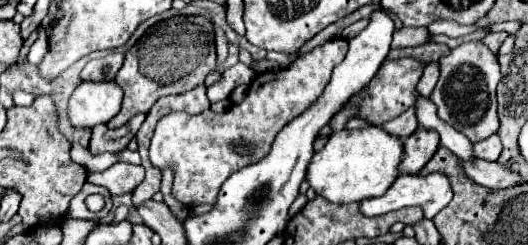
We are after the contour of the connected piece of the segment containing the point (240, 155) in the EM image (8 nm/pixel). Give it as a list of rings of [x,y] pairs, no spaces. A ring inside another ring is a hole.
[[[329,40],[301,56],[289,68],[257,74],[249,84],[245,100],[227,108],[223,114],[207,110],[195,116],[185,112],[171,112],[163,116],[151,138],[149,158],[159,170],[173,170],[173,196],[187,208],[215,204],[225,178],[267,154],[275,134],[321,96],[333,68],[345,58],[345,54],[347,40]]]

